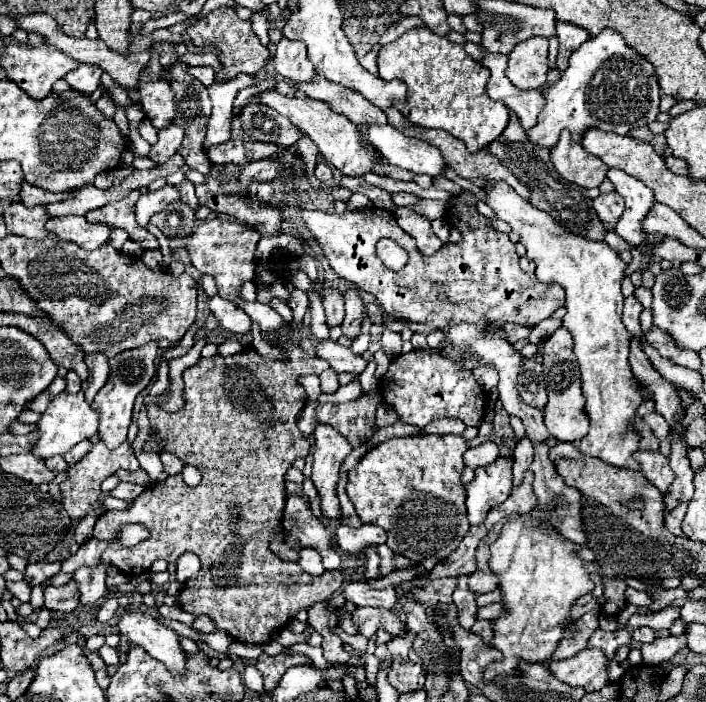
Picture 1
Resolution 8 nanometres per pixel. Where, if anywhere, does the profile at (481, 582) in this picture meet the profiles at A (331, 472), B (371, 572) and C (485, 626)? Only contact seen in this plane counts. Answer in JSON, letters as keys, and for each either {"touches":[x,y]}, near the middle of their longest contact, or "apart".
{"A":"apart","B":"apart","C":"apart"}

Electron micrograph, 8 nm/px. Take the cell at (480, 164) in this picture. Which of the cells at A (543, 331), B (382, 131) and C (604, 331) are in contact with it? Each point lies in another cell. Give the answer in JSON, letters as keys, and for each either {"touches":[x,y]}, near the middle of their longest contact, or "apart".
{"A":"apart","B":{"touches":[421,139]},"C":{"touches":[512,188]}}

